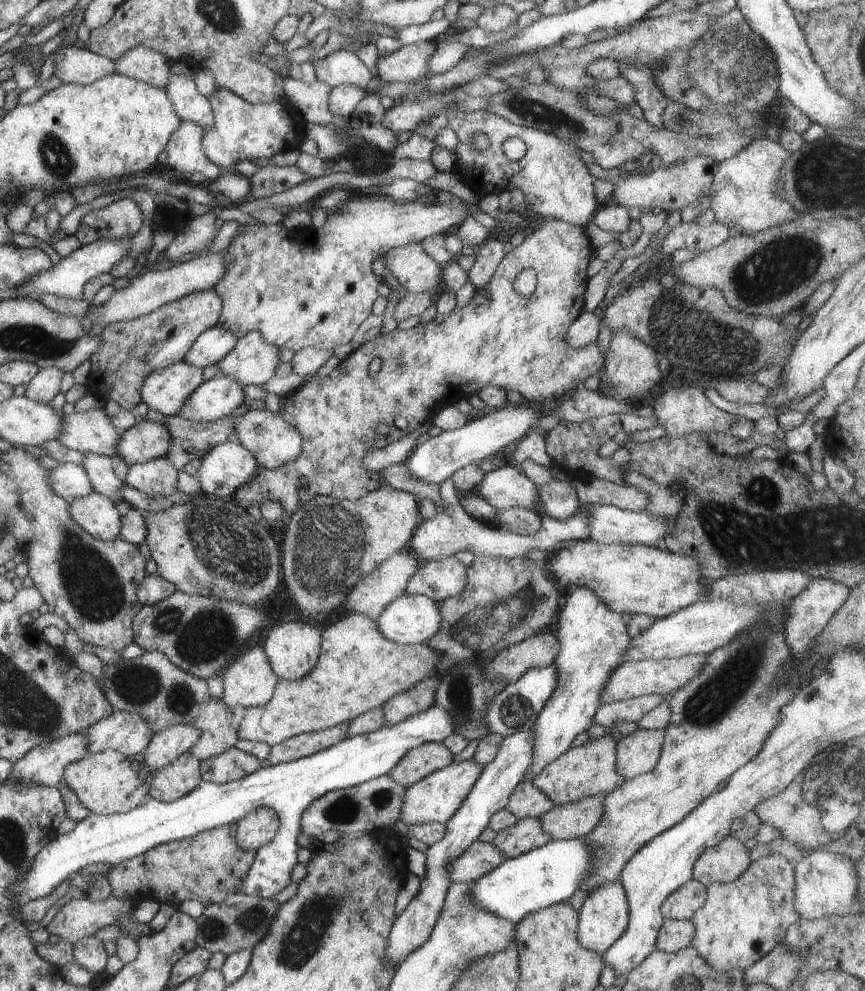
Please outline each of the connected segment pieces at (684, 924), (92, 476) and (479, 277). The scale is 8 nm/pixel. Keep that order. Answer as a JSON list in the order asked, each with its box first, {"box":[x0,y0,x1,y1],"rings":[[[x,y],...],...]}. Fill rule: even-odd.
[{"box":[656,919,695,953],"rings":[[[665,919],[661,926],[656,948],[658,951],[675,953],[691,946],[695,924],[691,920]]]},{"box":[80,453,126,502],"rings":[[[85,453],[84,460],[81,462],[80,466],[84,467],[84,470],[87,472],[88,478],[92,483],[92,488],[97,493],[103,494],[104,496],[110,497],[114,502],[120,502],[115,500],[117,492],[126,485],[125,482],[122,482],[113,471],[114,465],[117,464],[117,460],[113,457],[106,455],[99,455],[96,453]]]},{"box":[469,238,505,287],"rings":[[[488,238],[484,244],[476,249],[475,261],[469,270],[469,280],[476,287],[488,284],[493,272],[505,257],[503,242],[495,238]]]}]

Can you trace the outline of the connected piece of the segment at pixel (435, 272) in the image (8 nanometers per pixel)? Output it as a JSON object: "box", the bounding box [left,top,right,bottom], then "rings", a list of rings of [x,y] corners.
{"box":[384,242,445,293],"rings":[[[421,242],[396,247],[384,256],[384,262],[402,288],[413,293],[441,293],[445,288],[444,266],[423,251]]]}

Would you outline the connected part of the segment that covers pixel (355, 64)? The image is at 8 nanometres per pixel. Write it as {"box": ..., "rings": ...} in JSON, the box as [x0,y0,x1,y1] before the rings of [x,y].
{"box":[312,49,372,89],"rings":[[[341,49],[312,62],[319,81],[331,87],[344,83],[365,89],[372,75],[354,51]]]}

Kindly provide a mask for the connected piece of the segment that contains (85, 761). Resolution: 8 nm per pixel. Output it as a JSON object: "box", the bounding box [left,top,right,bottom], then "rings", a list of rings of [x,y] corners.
{"box":[63,750,149,815],"rings":[[[115,750],[86,754],[80,760],[67,764],[63,781],[74,790],[90,813],[99,815],[128,812],[142,804],[149,794],[148,783],[138,778],[138,773],[130,765],[128,757]]]}

